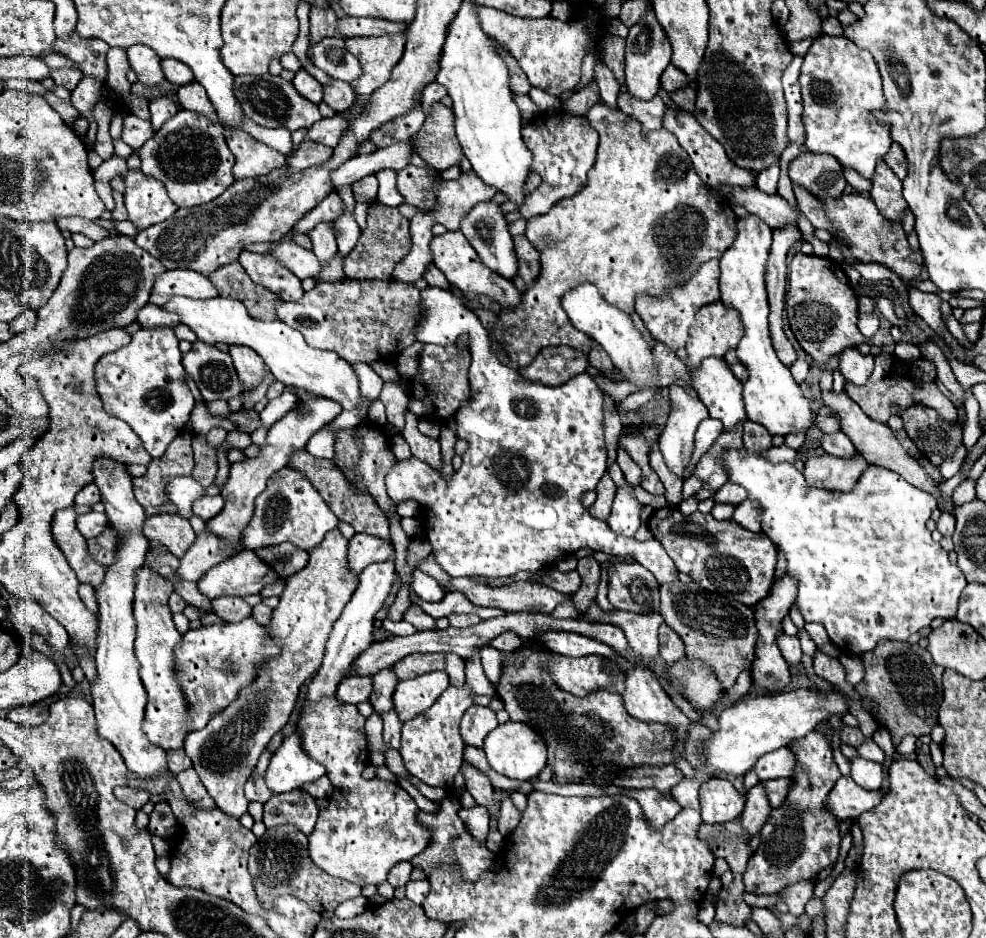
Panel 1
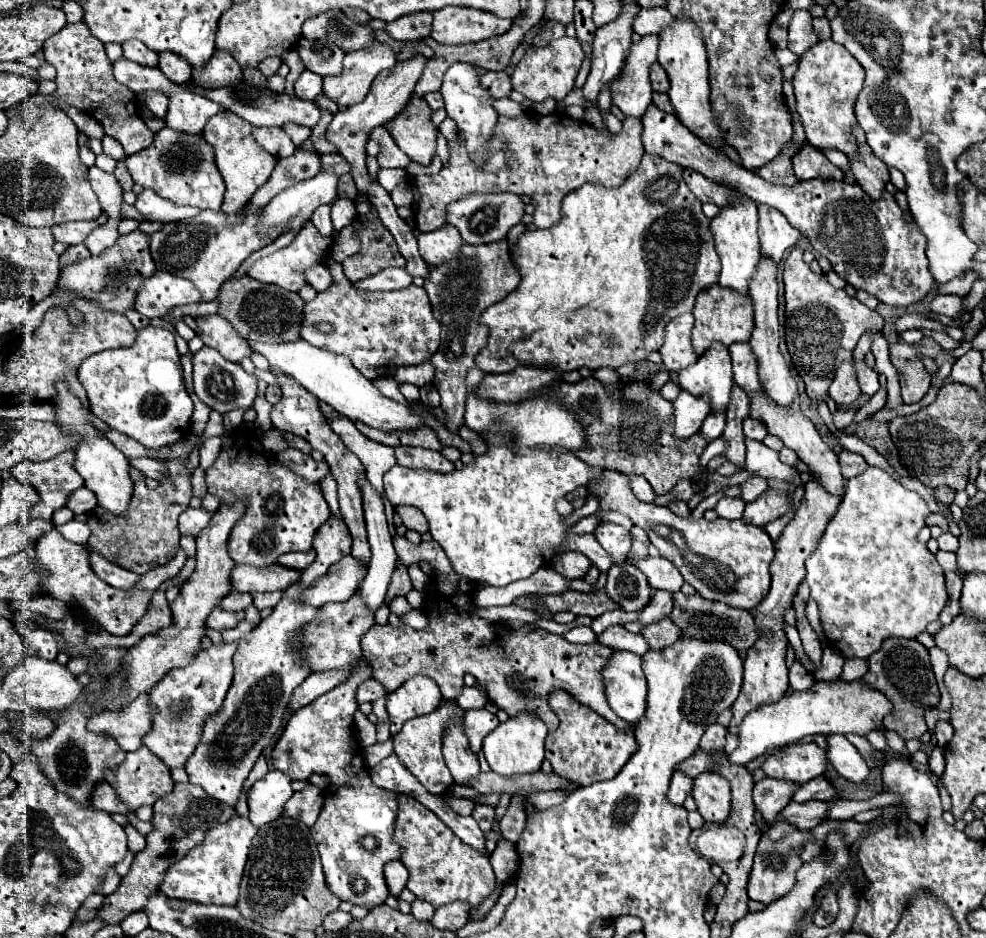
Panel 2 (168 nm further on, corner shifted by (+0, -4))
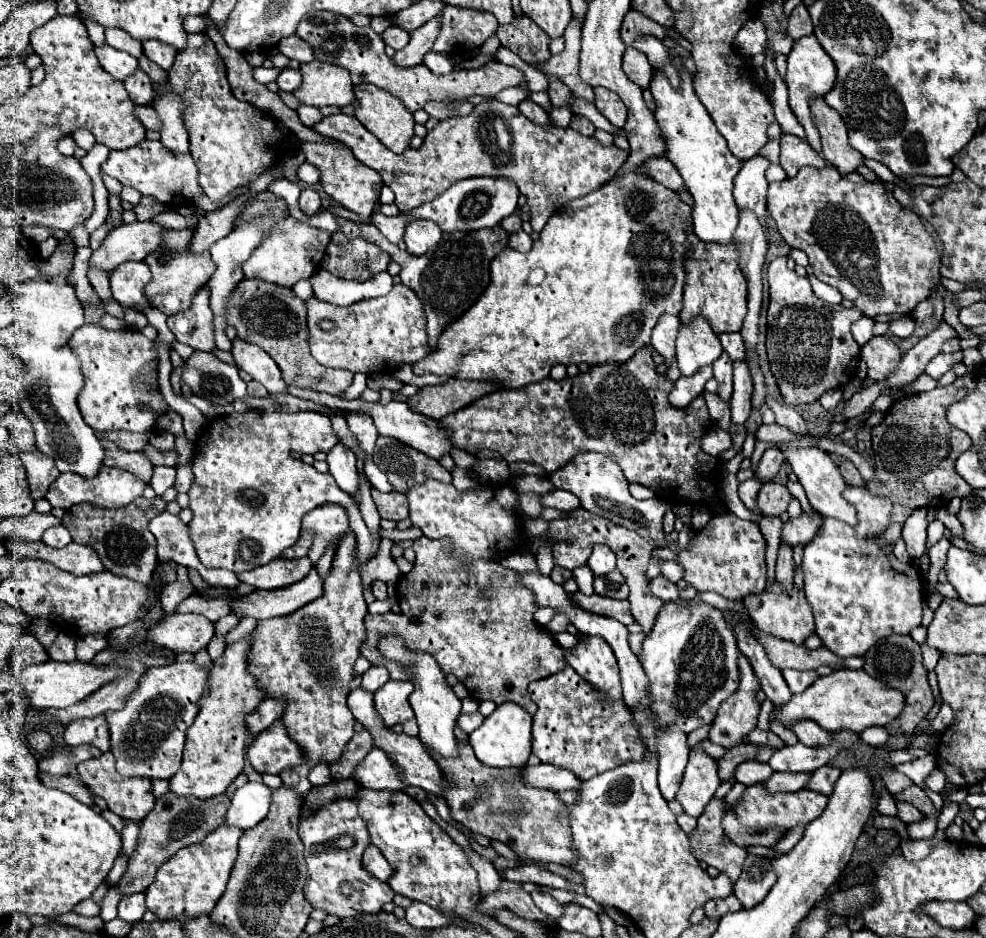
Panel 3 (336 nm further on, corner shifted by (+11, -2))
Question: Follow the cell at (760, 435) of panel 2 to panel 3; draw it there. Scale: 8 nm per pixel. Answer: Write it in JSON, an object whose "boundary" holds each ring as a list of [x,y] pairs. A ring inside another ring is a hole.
{"boundary":[[[737,362],[733,366],[735,372],[735,386],[733,386],[733,396],[731,396],[731,420],[733,424],[745,424],[749,412],[751,412],[751,374],[749,368],[743,362]]]}

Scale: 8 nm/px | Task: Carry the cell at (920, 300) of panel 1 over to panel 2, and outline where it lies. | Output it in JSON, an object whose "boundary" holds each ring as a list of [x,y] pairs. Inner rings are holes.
{"boundary":[[[934,296],[928,304],[928,310],[934,314],[944,314],[944,316],[954,316],[962,308],[962,298],[960,296]]]}

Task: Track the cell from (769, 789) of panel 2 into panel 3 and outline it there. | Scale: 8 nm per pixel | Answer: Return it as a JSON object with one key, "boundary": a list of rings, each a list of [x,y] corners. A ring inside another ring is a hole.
{"boundary":[[[775,772],[767,782],[765,788],[769,790],[769,794],[777,794],[777,792],[797,792],[801,788],[807,786],[809,782],[809,772]]]}

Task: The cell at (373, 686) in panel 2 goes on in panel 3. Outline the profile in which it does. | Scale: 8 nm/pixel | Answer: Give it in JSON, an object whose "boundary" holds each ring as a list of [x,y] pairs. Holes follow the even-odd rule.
{"boundary":[[[371,666],[371,668],[363,674],[361,688],[369,690],[369,692],[377,692],[387,680],[389,680],[389,672],[387,672],[385,666]]]}

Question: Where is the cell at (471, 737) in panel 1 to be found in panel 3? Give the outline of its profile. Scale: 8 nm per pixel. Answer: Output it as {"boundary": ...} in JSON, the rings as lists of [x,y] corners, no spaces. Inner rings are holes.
{"boundary":[[[473,712],[473,714],[461,714],[457,722],[465,734],[471,734],[475,728],[479,728],[483,724],[483,720],[485,718],[479,712]]]}

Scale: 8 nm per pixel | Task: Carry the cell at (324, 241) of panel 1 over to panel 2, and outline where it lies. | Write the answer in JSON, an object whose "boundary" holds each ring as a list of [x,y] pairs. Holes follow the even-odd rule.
{"boundary":[[[330,206],[316,208],[316,214],[312,214],[312,224],[316,226],[316,230],[322,236],[332,236],[334,226],[332,226],[332,220],[330,220]]]}

